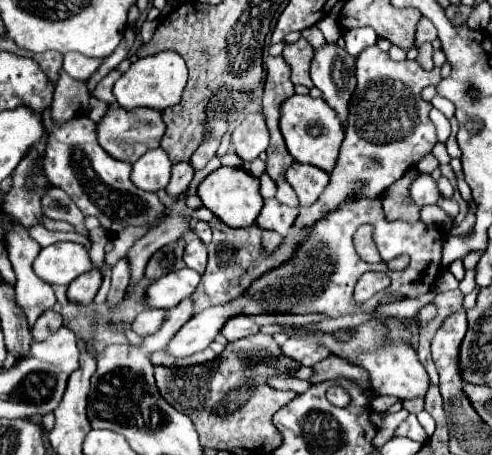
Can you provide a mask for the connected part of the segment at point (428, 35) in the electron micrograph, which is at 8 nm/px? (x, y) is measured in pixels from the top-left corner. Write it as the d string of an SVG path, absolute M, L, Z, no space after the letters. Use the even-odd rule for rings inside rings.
M421 17L419 23L417 23L417 31L415 31L415 43L417 43L417 47L421 47L423 43L431 43L435 39L437 39L435 25L429 19Z

